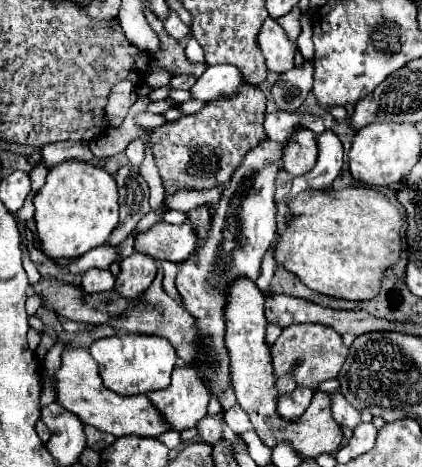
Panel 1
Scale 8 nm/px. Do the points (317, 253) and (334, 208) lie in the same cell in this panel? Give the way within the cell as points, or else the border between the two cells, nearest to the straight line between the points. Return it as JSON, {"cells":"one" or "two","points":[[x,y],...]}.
{"cells":"one","points":[[324,225]]}

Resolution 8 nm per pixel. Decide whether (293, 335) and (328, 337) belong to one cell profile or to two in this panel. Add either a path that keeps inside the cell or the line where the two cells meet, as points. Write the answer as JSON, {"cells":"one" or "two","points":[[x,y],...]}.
{"cells":"one","points":[[308,327]]}

